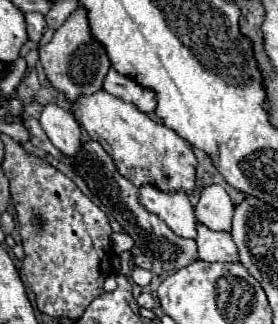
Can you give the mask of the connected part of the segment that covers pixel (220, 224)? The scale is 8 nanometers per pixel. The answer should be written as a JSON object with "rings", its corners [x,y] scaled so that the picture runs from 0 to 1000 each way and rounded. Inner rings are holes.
{"rings":[[[766,568],[723,593],[723,617],[701,636],[701,660],[709,660],[709,679],[737,691],[752,710],[831,716],[838,630],[795,574]]]}

